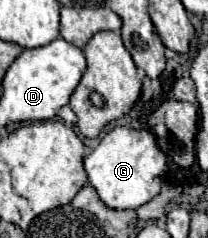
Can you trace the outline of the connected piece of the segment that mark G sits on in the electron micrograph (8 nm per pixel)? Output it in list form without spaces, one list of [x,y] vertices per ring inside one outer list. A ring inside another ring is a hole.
[[[118,126],[110,130],[100,144],[84,158],[84,170],[98,198],[112,210],[140,208],[150,202],[162,188],[162,176],[166,174],[168,156],[156,146],[150,130],[130,130]]]

